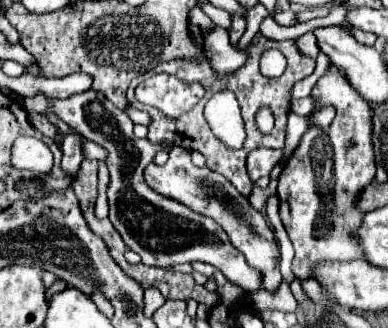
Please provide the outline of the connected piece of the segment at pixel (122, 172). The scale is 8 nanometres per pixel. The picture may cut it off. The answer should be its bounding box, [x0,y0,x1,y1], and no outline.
[24,90,260,292]

